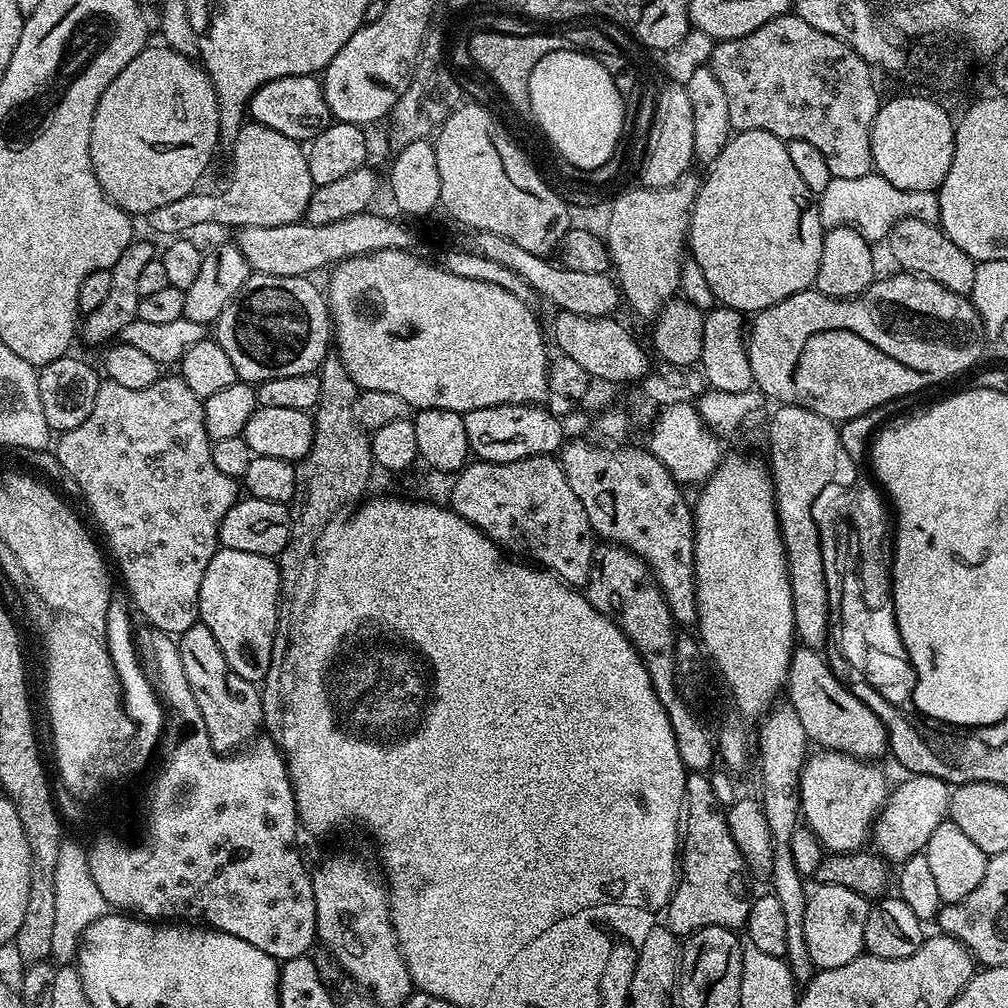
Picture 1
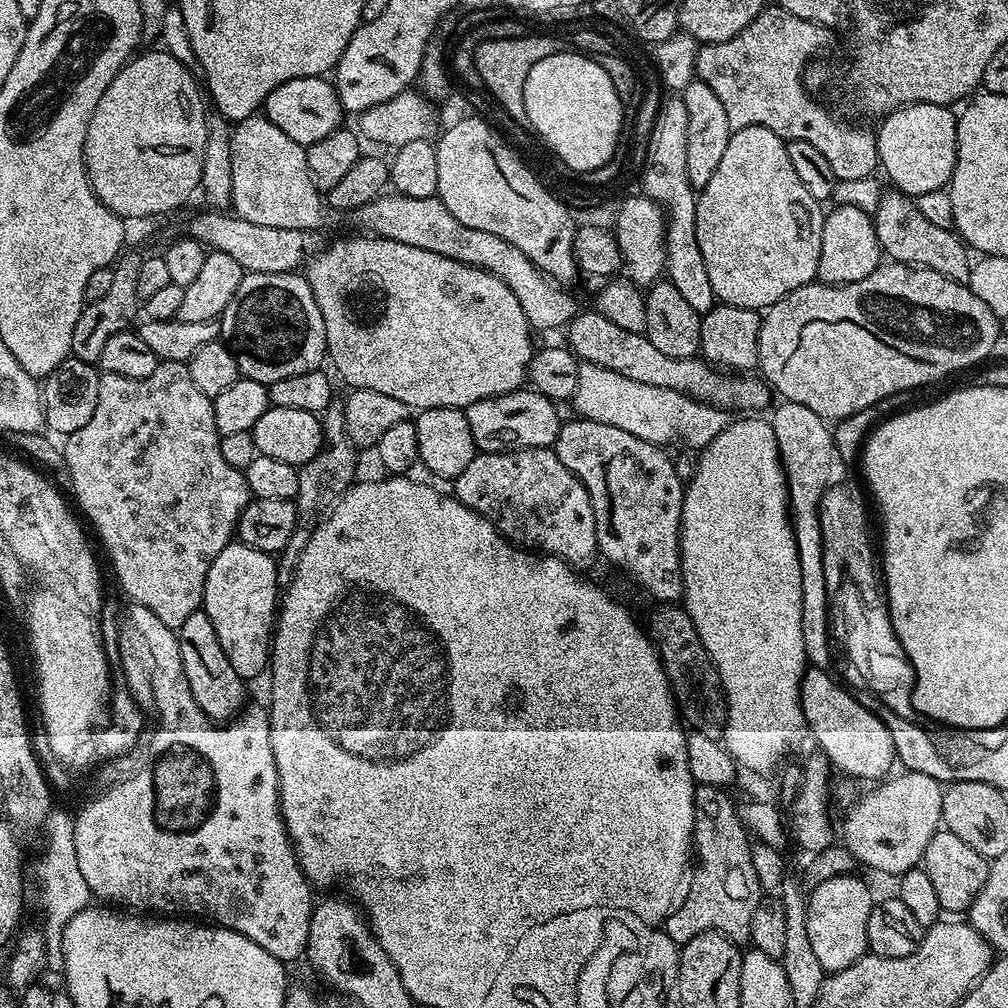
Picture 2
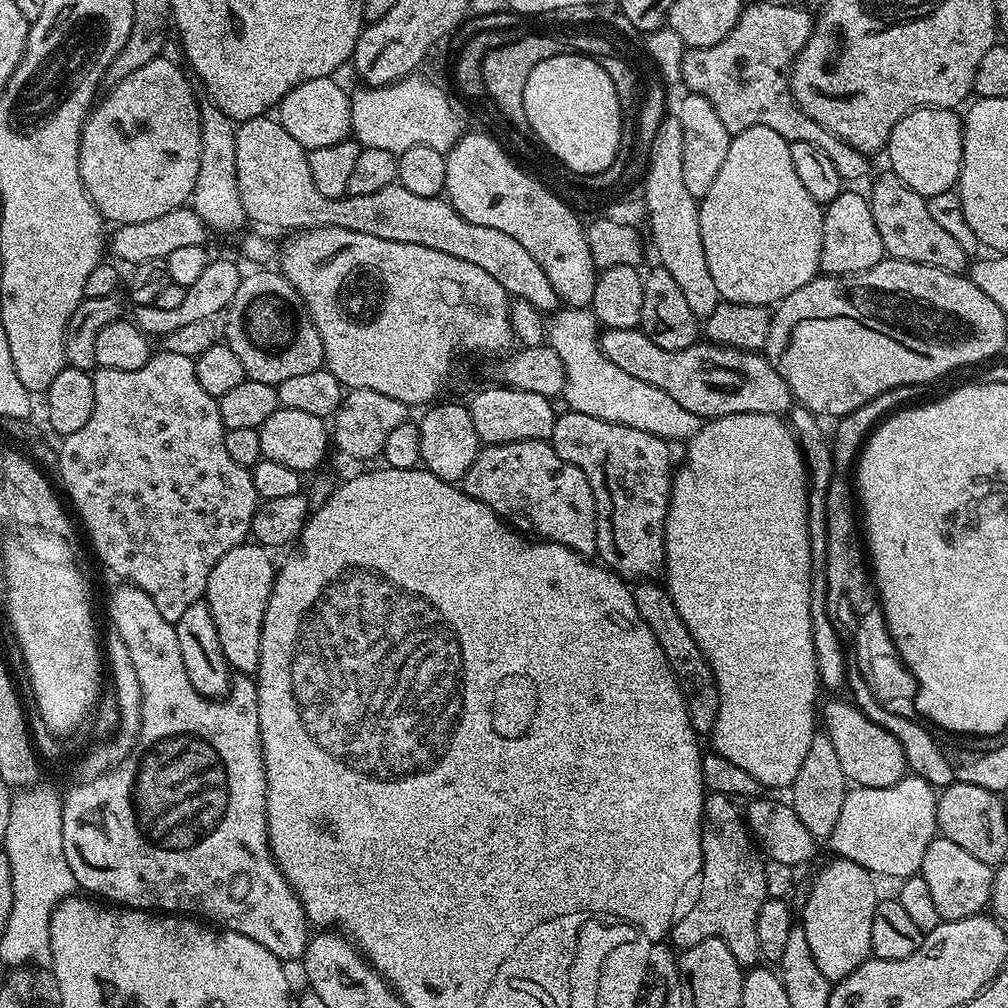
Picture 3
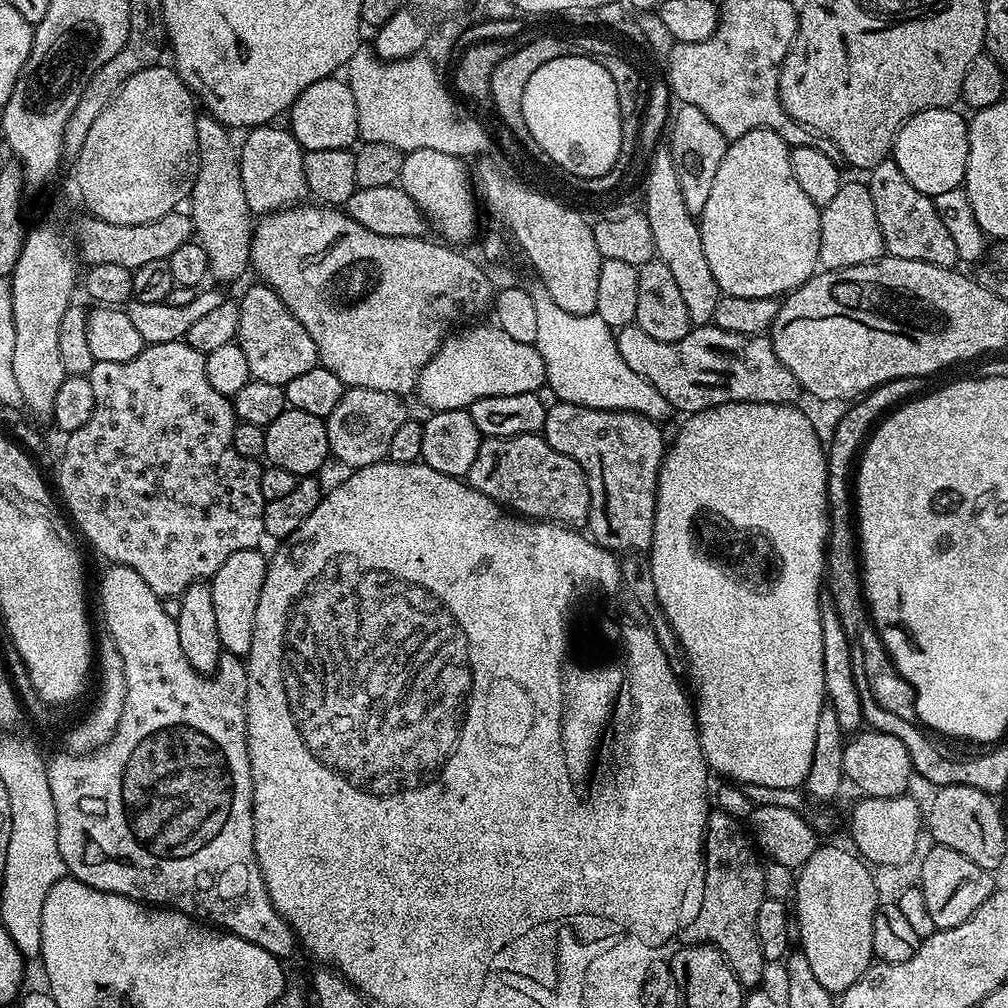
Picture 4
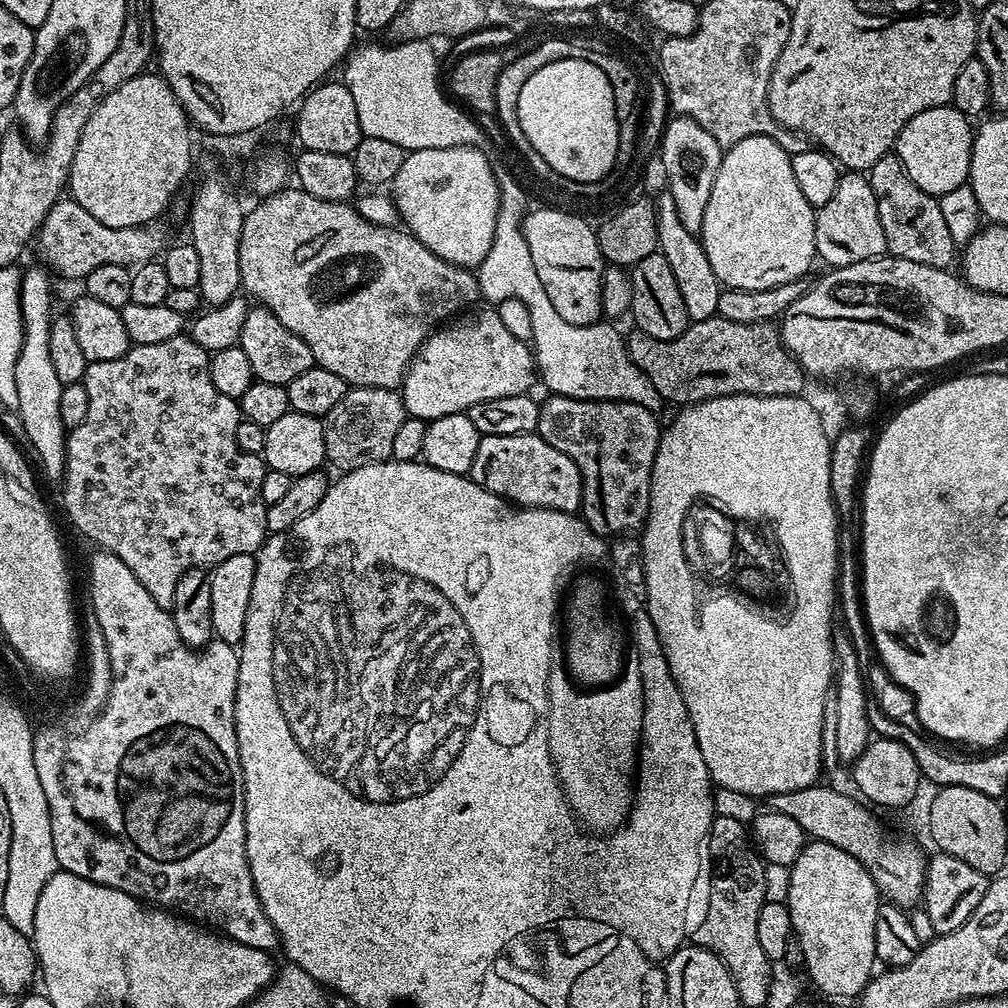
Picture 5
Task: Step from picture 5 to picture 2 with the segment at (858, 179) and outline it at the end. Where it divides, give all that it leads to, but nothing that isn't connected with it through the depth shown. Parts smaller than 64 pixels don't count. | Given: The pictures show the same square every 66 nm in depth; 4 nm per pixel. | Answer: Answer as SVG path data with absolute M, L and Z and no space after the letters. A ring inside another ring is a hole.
M839 204L833 209L833 212L829 211L824 217L822 254L818 258L816 280L821 284L862 282L862 278L866 278L882 263L876 221L858 206Z

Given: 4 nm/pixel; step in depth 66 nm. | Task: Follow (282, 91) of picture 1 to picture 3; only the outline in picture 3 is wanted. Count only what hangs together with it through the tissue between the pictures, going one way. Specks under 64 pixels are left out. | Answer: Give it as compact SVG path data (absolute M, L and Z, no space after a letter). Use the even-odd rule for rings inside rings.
M323 76L310 82L302 82L294 90L287 92L278 105L278 121L304 149L334 146L349 139L352 131L351 108L349 93L344 93L343 86L336 78Z

